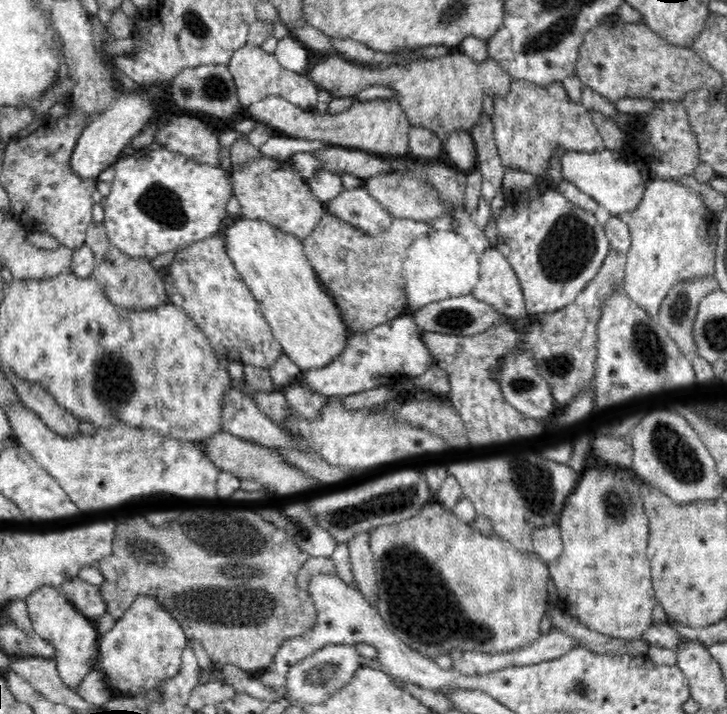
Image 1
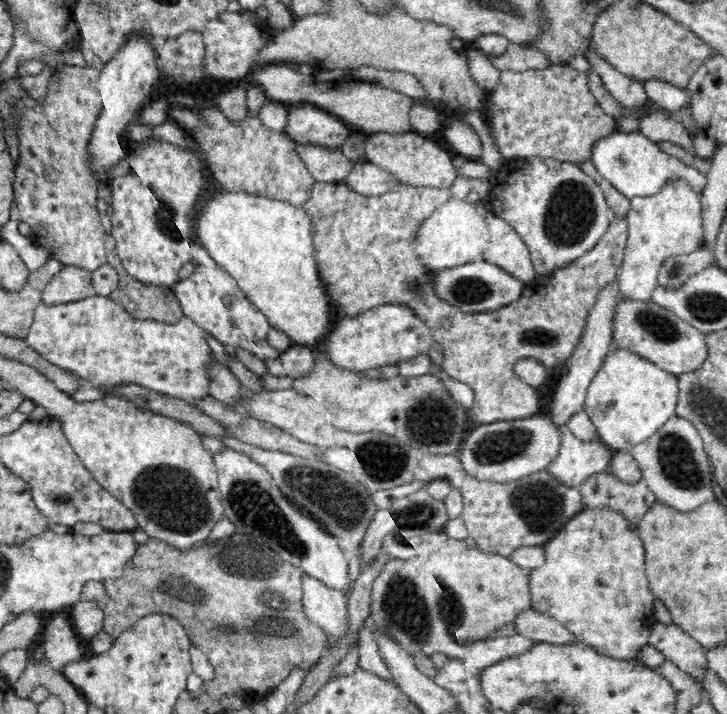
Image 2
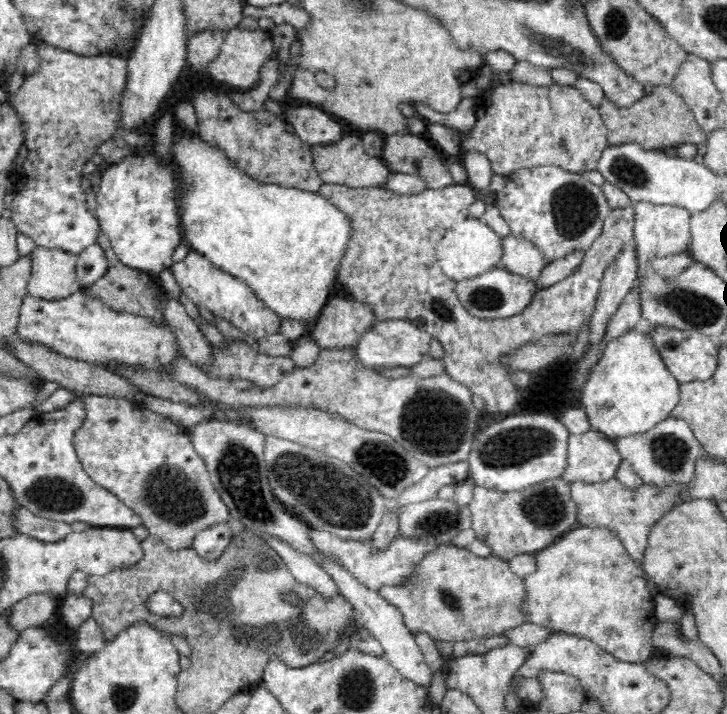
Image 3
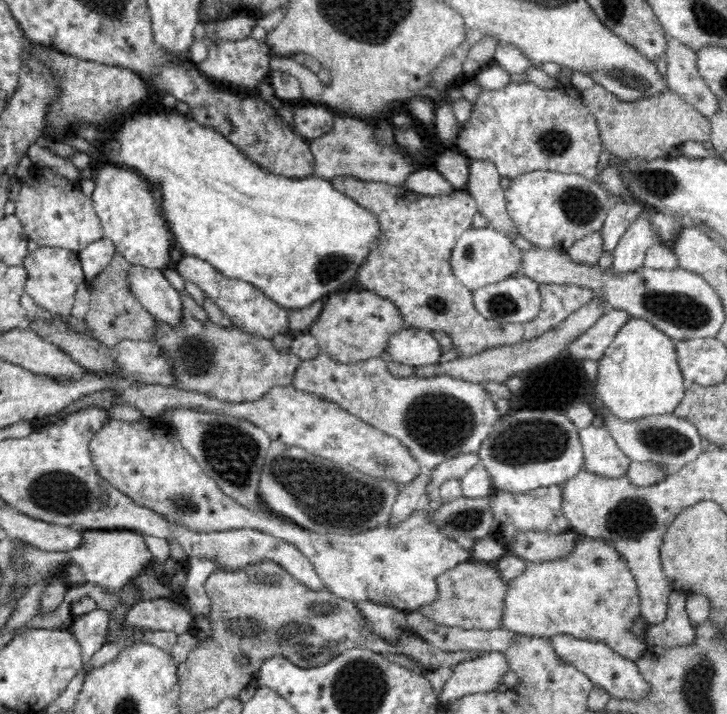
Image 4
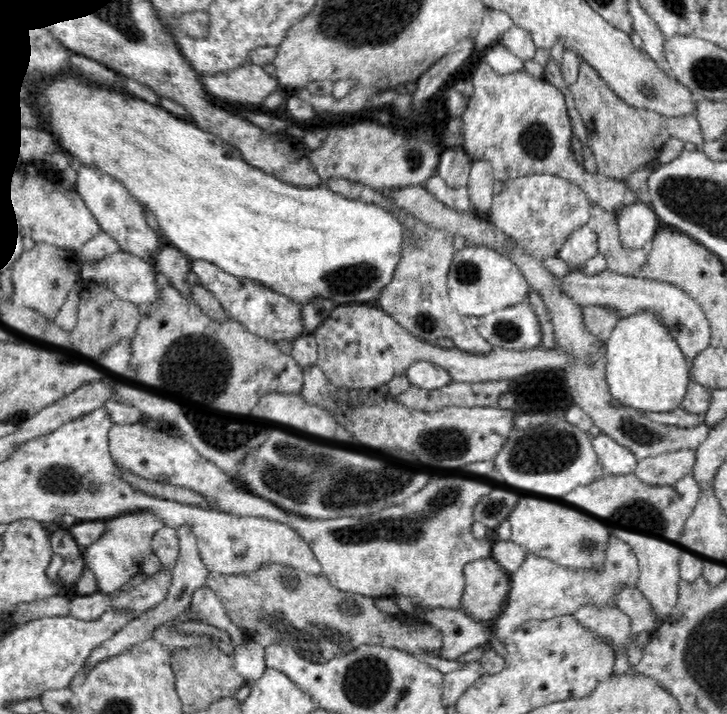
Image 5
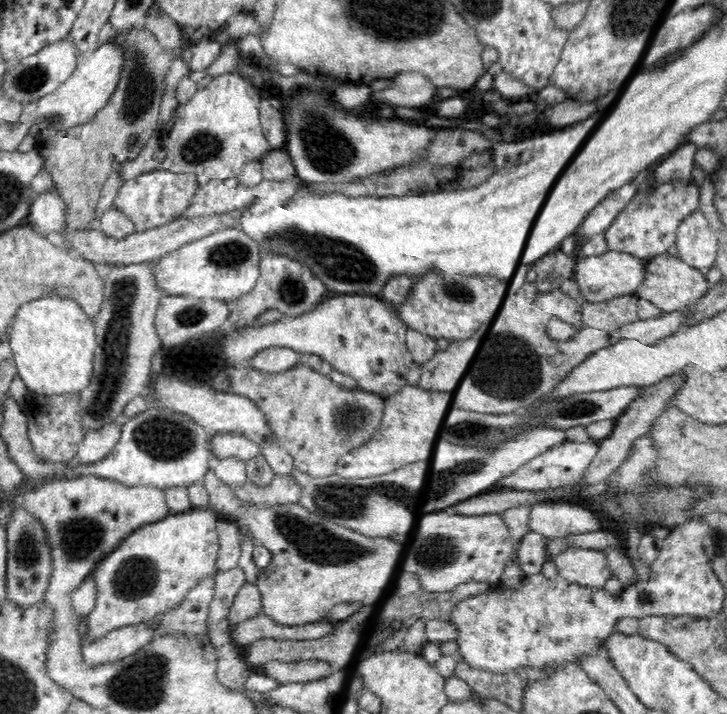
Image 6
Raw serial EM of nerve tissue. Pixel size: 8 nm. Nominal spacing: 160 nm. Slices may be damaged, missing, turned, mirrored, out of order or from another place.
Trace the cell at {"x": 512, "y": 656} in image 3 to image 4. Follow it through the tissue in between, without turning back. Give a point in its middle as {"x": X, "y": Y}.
{"x": 481, "y": 675}

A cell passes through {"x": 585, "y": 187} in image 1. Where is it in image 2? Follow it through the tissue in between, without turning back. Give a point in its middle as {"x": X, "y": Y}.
{"x": 637, "y": 167}

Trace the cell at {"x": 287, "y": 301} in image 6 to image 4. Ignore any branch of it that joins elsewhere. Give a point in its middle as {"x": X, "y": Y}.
{"x": 411, "y": 266}

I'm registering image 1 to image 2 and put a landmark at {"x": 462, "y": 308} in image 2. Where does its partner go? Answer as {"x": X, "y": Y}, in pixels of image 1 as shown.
{"x": 465, "y": 339}

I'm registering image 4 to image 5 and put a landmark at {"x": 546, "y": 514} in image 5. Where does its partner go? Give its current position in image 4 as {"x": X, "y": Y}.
{"x": 534, "y": 531}

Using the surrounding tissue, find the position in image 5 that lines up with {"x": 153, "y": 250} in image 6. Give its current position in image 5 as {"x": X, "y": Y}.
{"x": 546, "y": 264}

